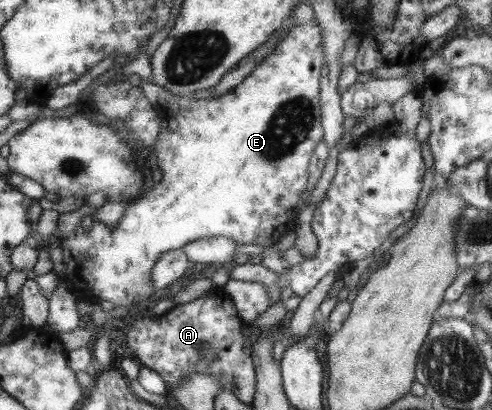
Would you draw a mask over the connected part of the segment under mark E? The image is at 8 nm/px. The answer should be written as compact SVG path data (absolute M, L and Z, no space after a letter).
M315 17L306 24L299 24L289 29L286 37L256 67L232 90L216 98L195 99L186 96L179 96L168 91L165 87L154 82L143 80L142 89L145 97L153 102L158 110L161 123L161 136L156 148L156 157L153 164L162 172L162 180L153 186L146 194L136 199L128 205L125 216L118 222L118 225L111 227L99 219L93 220L92 228L89 232L84 232L79 225L74 235L67 239L60 239L60 248L62 249L63 264L66 271L62 277L72 285L79 294L79 298L90 304L99 304L102 301L110 301L115 307L128 307L130 303L144 301L155 292L153 286L153 267L160 259L162 254L172 250L184 249L186 244L197 239L210 237L227 237L235 241L237 245L252 243L252 245L264 245L266 247L275 246L278 238L288 230L287 223L293 223L291 209L296 207L299 202L299 196L305 189L308 179L308 159L314 151L314 146L320 143L324 136L324 130L321 126L321 102L320 102L320 79L321 71L325 65L324 43L322 42L321 29L318 27Z

